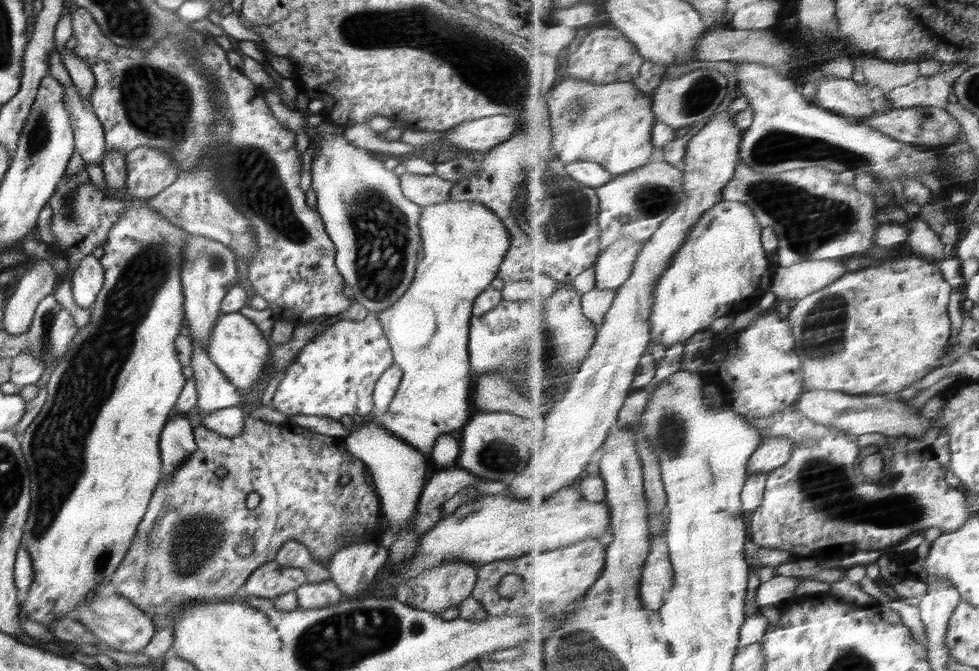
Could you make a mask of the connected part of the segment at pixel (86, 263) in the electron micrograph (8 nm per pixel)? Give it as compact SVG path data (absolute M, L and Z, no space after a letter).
M92 253L84 255L74 269L70 284L78 307L89 310L104 285L104 266Z

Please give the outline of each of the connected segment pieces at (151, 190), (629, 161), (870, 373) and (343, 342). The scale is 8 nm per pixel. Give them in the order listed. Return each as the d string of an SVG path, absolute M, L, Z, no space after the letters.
M138 146L124 155L126 189L136 198L156 196L178 178L178 165L174 157L160 149Z
M562 77L549 98L549 106L552 110L552 126L555 134L552 150L564 160L564 163L572 164L578 160L599 162L616 177L654 163L657 147L654 133L658 120L654 98L644 94L636 83L628 81L602 84L584 78Z
M908 257L898 259L898 262L888 262L878 268L868 268L860 272L850 272L845 274L839 281L832 283L823 290L816 292L803 300L800 300L793 308L789 318L793 323L796 337L796 350L804 360L806 368L806 381L808 390L842 390L850 394L891 394L904 390L906 386L911 386L912 382L921 380L928 376L930 372L942 366L943 357L947 355L948 345L952 336L952 320L950 320L950 296L952 296L954 286L946 280L942 268L933 259L927 257Z
M368 311L360 322L338 320L299 350L269 405L286 416L304 414L337 421L344 414L366 416L375 412L374 387L390 366L393 366L392 352L377 313Z

